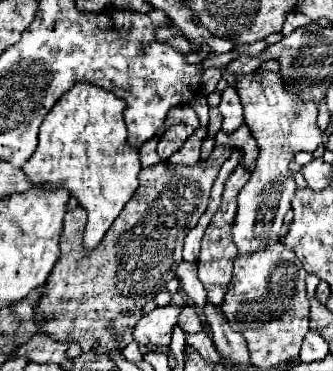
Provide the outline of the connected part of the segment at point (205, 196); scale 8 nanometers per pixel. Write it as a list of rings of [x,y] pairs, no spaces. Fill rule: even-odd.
[[[215,146],[205,164],[183,168],[161,162],[143,168],[139,172],[141,184],[133,198],[105,232],[101,246],[91,254],[85,254],[81,246],[85,212],[81,208],[69,210],[59,240],[61,256],[49,274],[35,310],[39,332],[57,342],[73,340],[83,352],[109,354],[113,350],[123,350],[133,340],[131,330],[143,316],[141,308],[175,278],[177,264],[181,262],[183,238],[207,210],[213,180],[231,152],[231,146]]]

